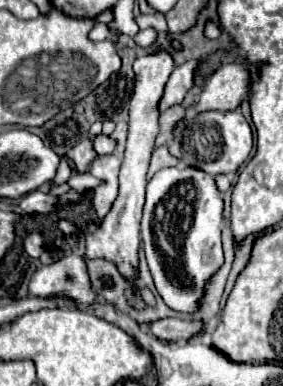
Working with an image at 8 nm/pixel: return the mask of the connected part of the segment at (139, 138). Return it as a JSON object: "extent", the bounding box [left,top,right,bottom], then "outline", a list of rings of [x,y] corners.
{"extent":[85,50,173,288],"outline":[[[155,50],[145,56],[139,56],[133,64],[135,70],[135,92],[131,98],[131,110],[129,110],[129,136],[127,136],[127,148],[125,148],[125,158],[119,174],[119,194],[115,202],[111,204],[109,212],[97,226],[93,234],[87,236],[85,240],[85,258],[95,260],[95,258],[105,258],[113,262],[119,270],[119,274],[127,280],[131,288],[137,284],[137,274],[139,274],[139,222],[141,222],[141,210],[145,202],[145,184],[147,184],[147,166],[149,158],[153,152],[153,140],[157,136],[157,120],[159,114],[155,110],[155,102],[159,100],[165,82],[169,80],[173,72],[173,56],[169,50]]]}

